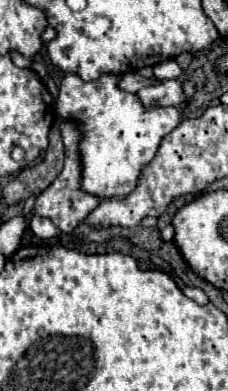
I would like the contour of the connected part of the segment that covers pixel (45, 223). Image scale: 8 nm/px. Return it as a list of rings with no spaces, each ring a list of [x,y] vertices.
[[[37,215],[33,216],[30,222],[30,228],[36,236],[43,240],[50,240],[60,234],[59,229],[50,219]]]

